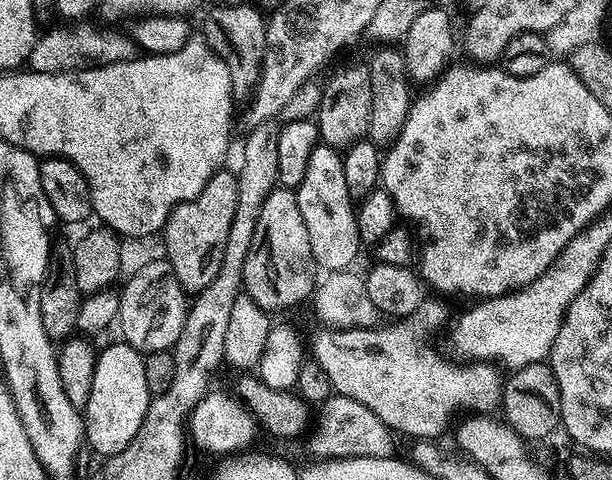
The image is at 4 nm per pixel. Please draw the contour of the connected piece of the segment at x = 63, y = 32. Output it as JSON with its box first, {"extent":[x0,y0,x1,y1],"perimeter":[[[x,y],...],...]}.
{"extent":[29,24,141,74],"perimeter":[[[59,24],[56,30],[48,34],[40,33],[35,39],[35,47],[31,49],[29,59],[30,69],[46,74],[71,74],[75,70],[90,70],[93,66],[108,66],[109,64],[125,64],[141,57],[141,49],[130,33],[122,34],[119,28],[103,28],[98,30],[95,26],[83,26],[87,24]]]}

